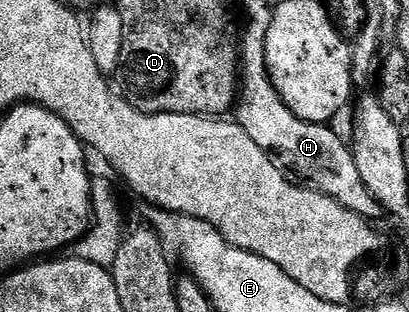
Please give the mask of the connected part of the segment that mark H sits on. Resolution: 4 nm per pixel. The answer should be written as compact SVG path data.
M261 50L250 51L247 55L245 52L237 111L236 122L258 145L269 151L291 176L297 177L305 186L340 201L348 210L367 221L383 218L382 205L366 187L366 182L360 177L360 169L356 169L351 144L347 140L345 143L333 131L333 126L309 123L292 111L270 80L270 72L266 70L266 56Z

